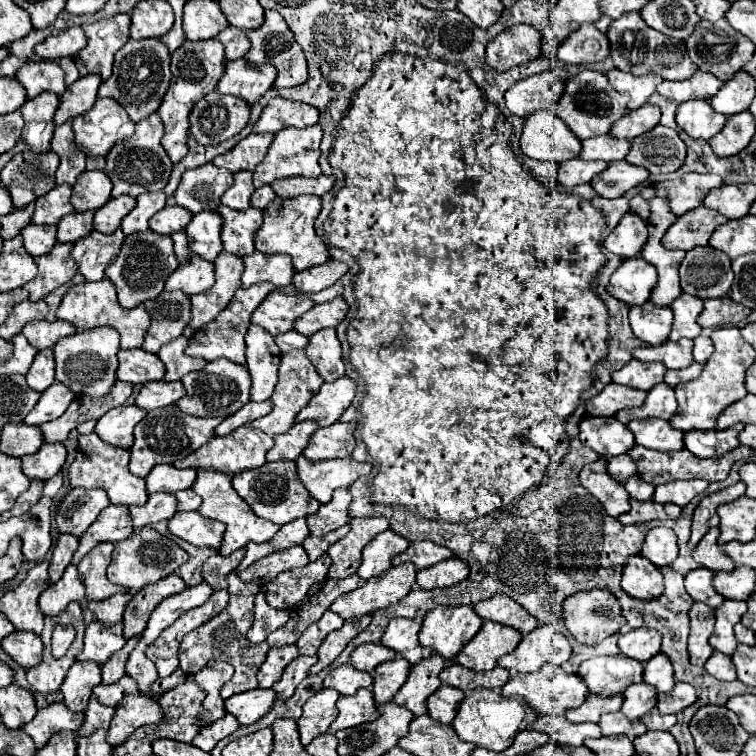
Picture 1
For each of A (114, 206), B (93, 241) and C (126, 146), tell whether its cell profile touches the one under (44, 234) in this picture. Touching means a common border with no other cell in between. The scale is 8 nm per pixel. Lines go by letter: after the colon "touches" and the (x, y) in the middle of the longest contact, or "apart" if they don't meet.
A: apart
B: apart
C: apart

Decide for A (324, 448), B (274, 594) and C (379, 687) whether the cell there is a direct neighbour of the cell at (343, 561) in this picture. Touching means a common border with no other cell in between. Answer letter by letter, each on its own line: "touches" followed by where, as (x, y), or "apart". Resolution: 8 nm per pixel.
A: apart
B: touches (330, 563)
C: apart

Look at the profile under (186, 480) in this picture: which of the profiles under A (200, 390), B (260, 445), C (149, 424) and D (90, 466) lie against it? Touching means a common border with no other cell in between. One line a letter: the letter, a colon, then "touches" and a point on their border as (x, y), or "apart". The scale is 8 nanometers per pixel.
A: apart
B: touches (184, 468)
C: touches (156, 465)
D: touches (145, 485)

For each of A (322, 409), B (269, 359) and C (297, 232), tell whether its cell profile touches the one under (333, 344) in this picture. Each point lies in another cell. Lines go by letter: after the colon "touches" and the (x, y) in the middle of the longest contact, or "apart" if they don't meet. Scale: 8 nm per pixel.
A: touches (334, 380)
B: apart
C: apart

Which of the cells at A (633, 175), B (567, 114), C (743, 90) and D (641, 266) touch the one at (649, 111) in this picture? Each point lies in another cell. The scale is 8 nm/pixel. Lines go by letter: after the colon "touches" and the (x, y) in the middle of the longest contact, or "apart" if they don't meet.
A: apart
B: touches (617, 120)
C: apart
D: apart

